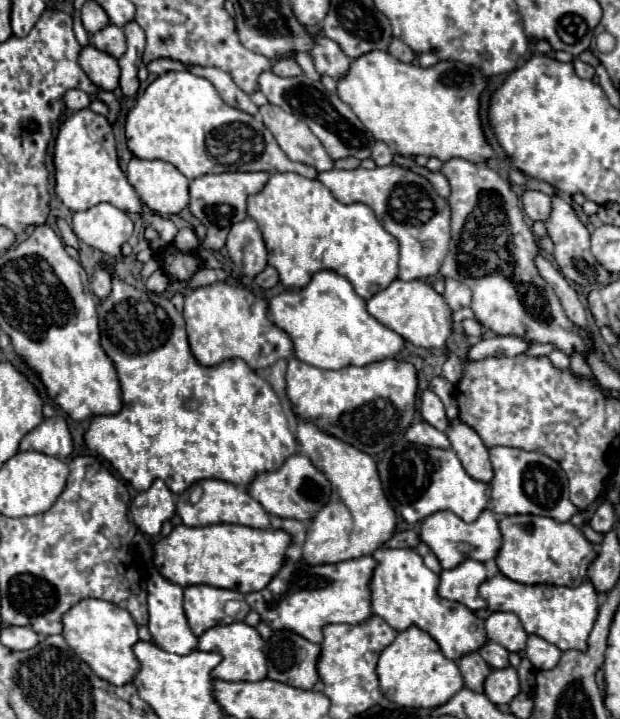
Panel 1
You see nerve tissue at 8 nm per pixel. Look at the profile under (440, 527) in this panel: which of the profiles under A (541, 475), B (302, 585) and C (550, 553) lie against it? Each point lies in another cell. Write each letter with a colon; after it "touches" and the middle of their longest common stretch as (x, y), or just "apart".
A: touches (492, 511)
B: apart
C: touches (501, 537)

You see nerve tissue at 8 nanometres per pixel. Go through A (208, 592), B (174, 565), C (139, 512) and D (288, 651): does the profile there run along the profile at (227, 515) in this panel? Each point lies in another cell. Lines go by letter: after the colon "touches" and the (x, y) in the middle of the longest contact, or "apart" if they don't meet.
A: apart
B: touches (226, 523)
C: touches (175, 504)
D: apart

